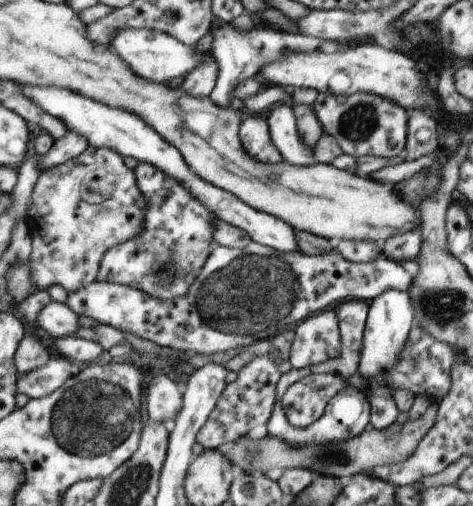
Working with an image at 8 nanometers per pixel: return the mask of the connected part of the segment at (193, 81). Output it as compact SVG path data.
M211 51L201 54L201 61L195 65L178 85L191 97L208 97L216 87L218 66Z

